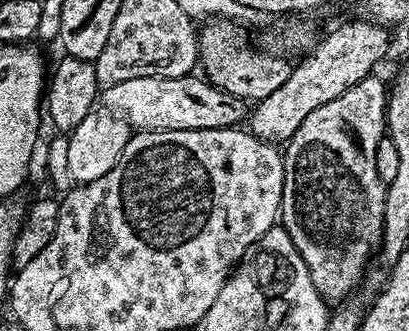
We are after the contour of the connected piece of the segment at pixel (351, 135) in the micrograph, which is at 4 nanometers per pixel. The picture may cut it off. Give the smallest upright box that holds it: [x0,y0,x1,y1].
[279,74,387,302]

